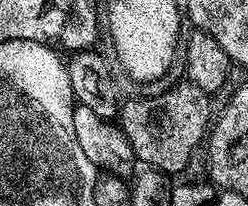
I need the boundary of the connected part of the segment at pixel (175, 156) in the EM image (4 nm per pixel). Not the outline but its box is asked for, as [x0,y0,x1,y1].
[119,80,211,176]

